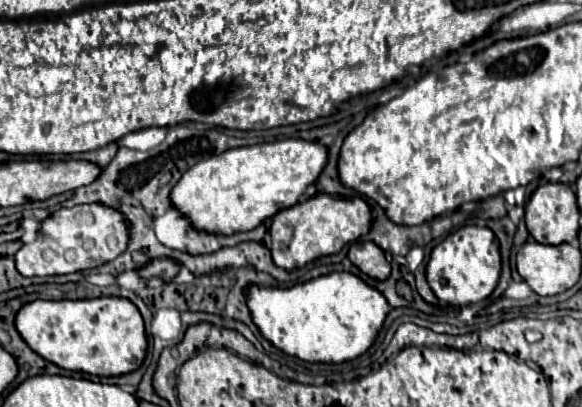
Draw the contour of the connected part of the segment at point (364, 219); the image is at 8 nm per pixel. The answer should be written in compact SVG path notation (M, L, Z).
M317 193L307 201L301 201L293 207L281 209L273 217L271 233L271 253L273 261L283 269L297 269L309 263L311 259L339 253L345 243L367 235L371 229L371 209L361 197L343 199L331 197L329 193Z

